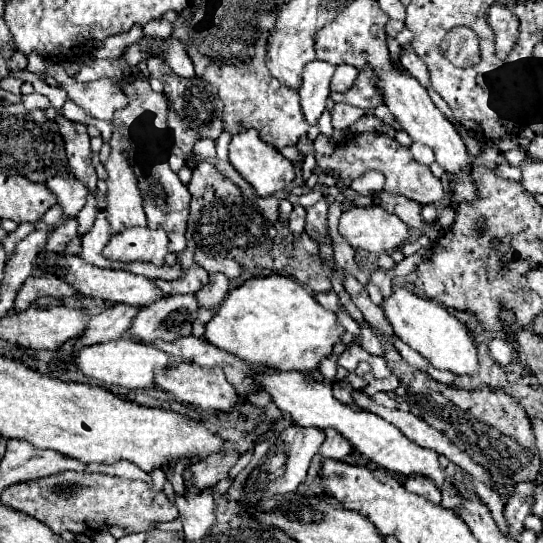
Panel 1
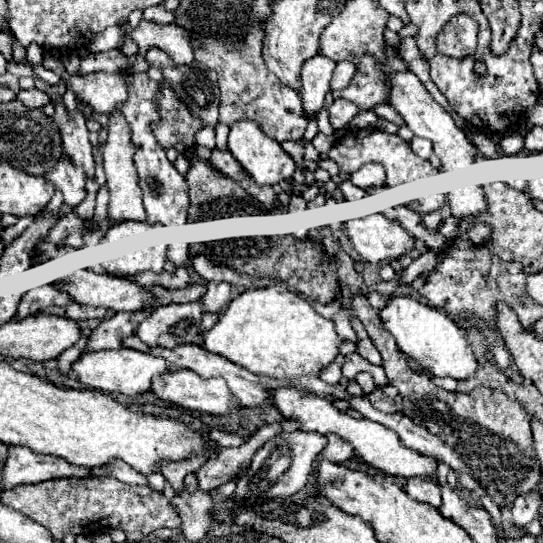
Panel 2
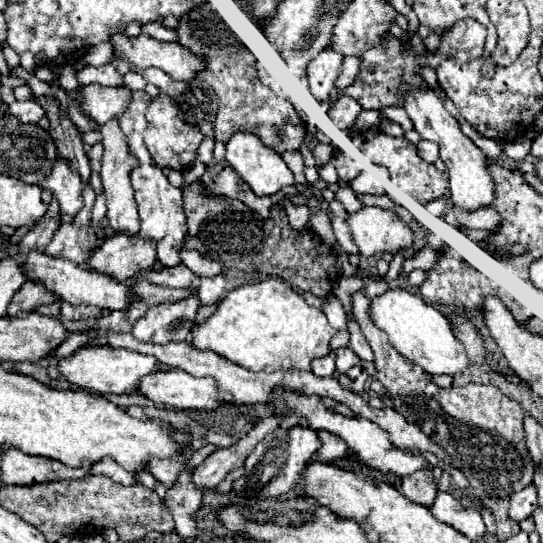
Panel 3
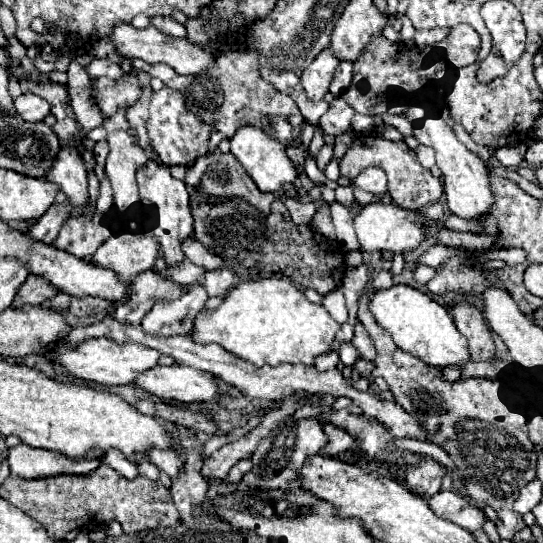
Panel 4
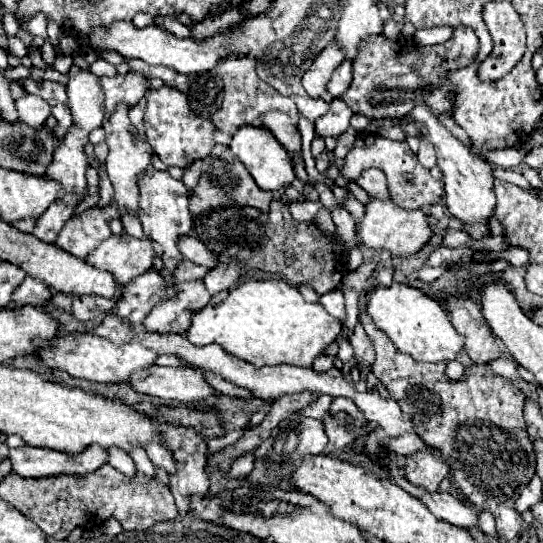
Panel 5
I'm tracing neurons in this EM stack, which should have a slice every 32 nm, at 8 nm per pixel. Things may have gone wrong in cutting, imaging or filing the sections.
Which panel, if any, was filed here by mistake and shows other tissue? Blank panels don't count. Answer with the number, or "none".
none

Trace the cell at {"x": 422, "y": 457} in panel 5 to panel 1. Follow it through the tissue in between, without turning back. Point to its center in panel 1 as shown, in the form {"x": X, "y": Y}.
{"x": 418, "y": 485}

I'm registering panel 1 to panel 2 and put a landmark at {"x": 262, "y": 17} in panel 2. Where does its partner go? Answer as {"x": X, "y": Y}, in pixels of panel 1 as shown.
{"x": 264, "y": 25}

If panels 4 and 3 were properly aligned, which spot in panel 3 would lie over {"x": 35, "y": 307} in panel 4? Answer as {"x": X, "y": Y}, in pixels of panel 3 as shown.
{"x": 28, "y": 314}

